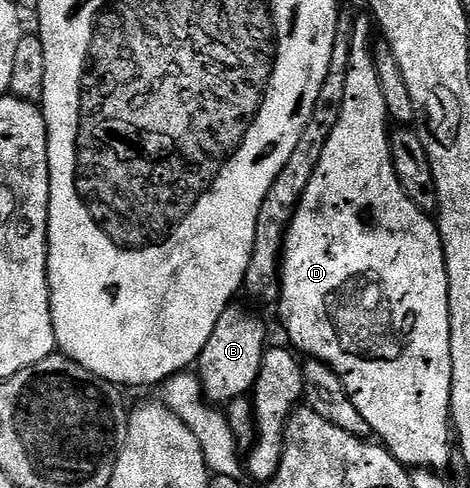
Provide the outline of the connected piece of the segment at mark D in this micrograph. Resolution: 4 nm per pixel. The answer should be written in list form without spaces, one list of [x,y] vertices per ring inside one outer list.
[[[357,16],[356,30],[352,36],[352,68],[348,71],[346,79],[346,95],[342,103],[342,115],[338,115],[338,124],[334,127],[334,132],[330,135],[330,139],[326,139],[326,148],[322,151],[322,157],[318,161],[318,165],[314,167],[313,177],[309,181],[304,194],[301,195],[300,201],[295,207],[295,213],[292,221],[288,224],[288,230],[283,238],[282,256],[279,260],[279,286],[280,296],[278,307],[280,307],[280,321],[284,324],[284,329],[288,332],[288,337],[291,348],[299,351],[301,354],[307,355],[309,358],[326,363],[331,369],[339,375],[342,383],[348,392],[348,398],[354,403],[354,407],[358,407],[358,411],[362,414],[362,419],[366,419],[366,423],[371,427],[373,434],[382,442],[385,449],[389,453],[393,453],[396,460],[405,467],[419,467],[424,471],[444,471],[448,465],[448,460],[451,459],[452,453],[454,457],[454,430],[450,424],[452,412],[450,411],[450,391],[452,390],[452,356],[450,355],[450,303],[448,302],[448,272],[446,271],[446,259],[444,258],[444,248],[442,247],[442,239],[437,222],[431,216],[418,208],[406,195],[406,191],[402,191],[402,183],[398,179],[398,175],[392,166],[392,143],[390,140],[390,118],[386,111],[386,99],[382,97],[382,83],[378,81],[378,67],[376,66],[376,54],[372,48],[372,29],[374,33],[374,25],[367,16]]]

